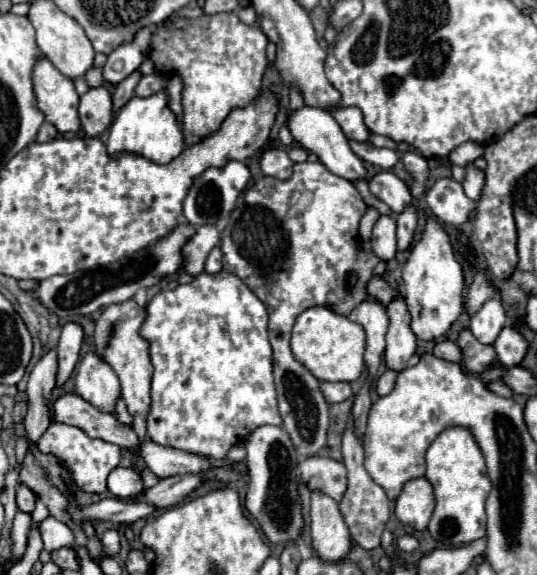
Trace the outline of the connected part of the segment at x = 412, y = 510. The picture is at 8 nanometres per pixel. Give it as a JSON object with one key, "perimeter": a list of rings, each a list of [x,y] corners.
{"perimeter":[[[413,478],[403,486],[395,502],[395,516],[415,530],[425,530],[435,510],[433,488],[427,478]]]}

